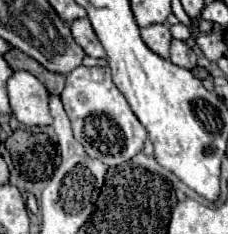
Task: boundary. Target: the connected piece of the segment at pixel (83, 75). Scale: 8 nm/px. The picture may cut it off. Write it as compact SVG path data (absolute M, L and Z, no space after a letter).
M79 66L67 74L65 90L61 92L61 102L71 120L75 138L85 146L87 154L101 160L105 166L119 166L127 162L137 152L141 152L147 138L147 130L137 122L137 116L129 110L125 96L113 84L111 70Z

